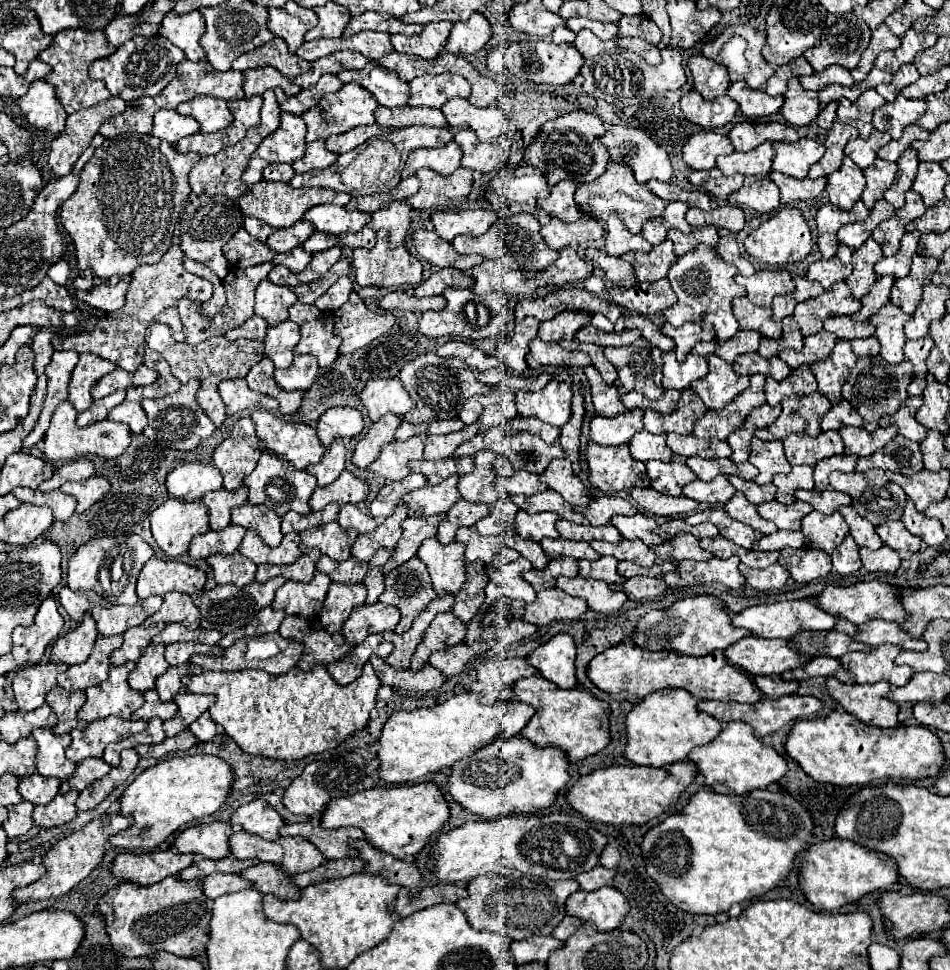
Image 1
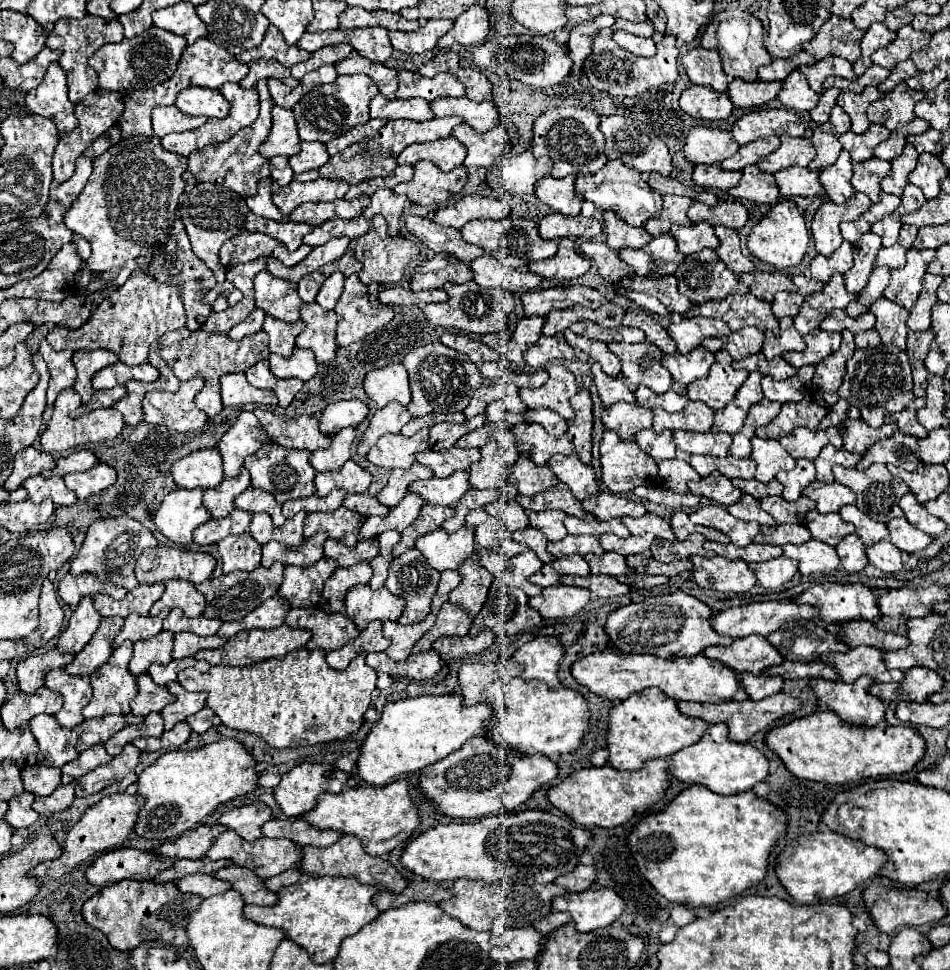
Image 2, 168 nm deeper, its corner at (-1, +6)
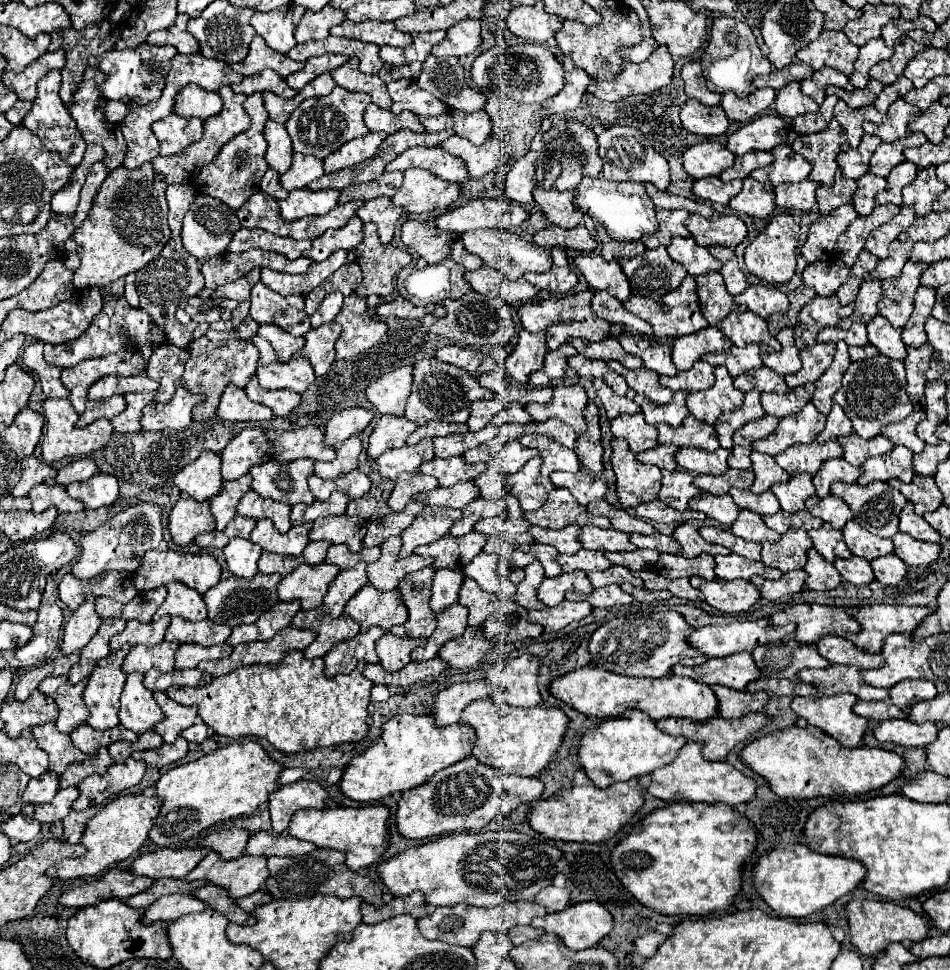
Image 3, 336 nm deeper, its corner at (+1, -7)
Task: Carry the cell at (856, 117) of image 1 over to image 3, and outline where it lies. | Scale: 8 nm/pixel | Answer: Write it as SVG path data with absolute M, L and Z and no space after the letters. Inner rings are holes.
M838 100L836 108L834 108L834 118L844 128L850 148L858 148L858 144L860 144L860 140L864 136L862 124L866 120L870 120L870 122L884 122L884 114L880 114L874 106L866 106L866 108L854 110L844 100Z

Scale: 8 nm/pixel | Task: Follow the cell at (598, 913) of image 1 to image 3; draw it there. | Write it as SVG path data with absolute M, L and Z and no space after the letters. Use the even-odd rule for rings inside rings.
M580 902L570 904L560 912L534 918L532 926L558 936L572 950L586 950L610 934L614 920L600 904Z

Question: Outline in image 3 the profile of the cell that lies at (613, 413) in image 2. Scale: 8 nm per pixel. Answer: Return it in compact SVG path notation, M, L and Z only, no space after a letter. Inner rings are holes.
M642 414L640 416L618 416L612 420L610 430L614 438L628 440L634 454L640 454L640 452L646 452L658 446L656 428L650 426Z

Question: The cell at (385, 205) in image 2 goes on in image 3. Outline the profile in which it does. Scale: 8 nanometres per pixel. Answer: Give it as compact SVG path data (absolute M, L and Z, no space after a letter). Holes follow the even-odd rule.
M378 196L378 198L366 200L364 206L360 210L356 210L356 216L362 222L374 222L378 226L378 236L380 236L380 240L384 244L388 244L392 240L396 222L398 222L398 218L402 214L404 214L404 210L394 206L390 202L390 198L386 198L386 196Z

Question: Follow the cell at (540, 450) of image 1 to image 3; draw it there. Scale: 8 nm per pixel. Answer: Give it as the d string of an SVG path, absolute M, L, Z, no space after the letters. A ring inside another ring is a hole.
M550 440L546 446L538 446L540 448L540 456L542 456L542 476L550 476L550 472L562 470L562 472L578 472L580 470L580 462L578 456L572 448L566 448L554 440Z

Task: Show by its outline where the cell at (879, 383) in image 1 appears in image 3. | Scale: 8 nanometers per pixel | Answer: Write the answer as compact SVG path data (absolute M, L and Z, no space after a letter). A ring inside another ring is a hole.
M878 354L874 358L868 358L862 362L852 362L848 366L848 370L842 378L842 386L834 394L834 402L840 404L844 408L844 412L848 412L854 432L868 440L868 438L880 434L882 426L900 422L914 410L904 388L906 388L904 362Z

